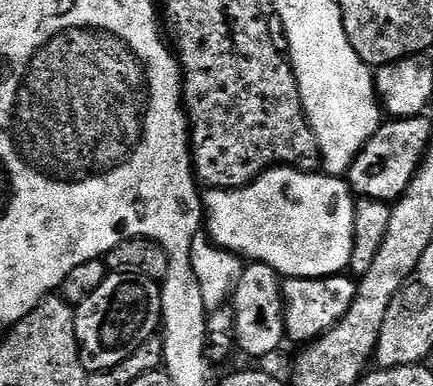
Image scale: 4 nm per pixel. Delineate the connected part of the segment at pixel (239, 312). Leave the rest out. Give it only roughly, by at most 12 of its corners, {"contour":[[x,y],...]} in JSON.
{"contour":[[245,267],[230,297],[241,353],[285,343],[282,277]]}

